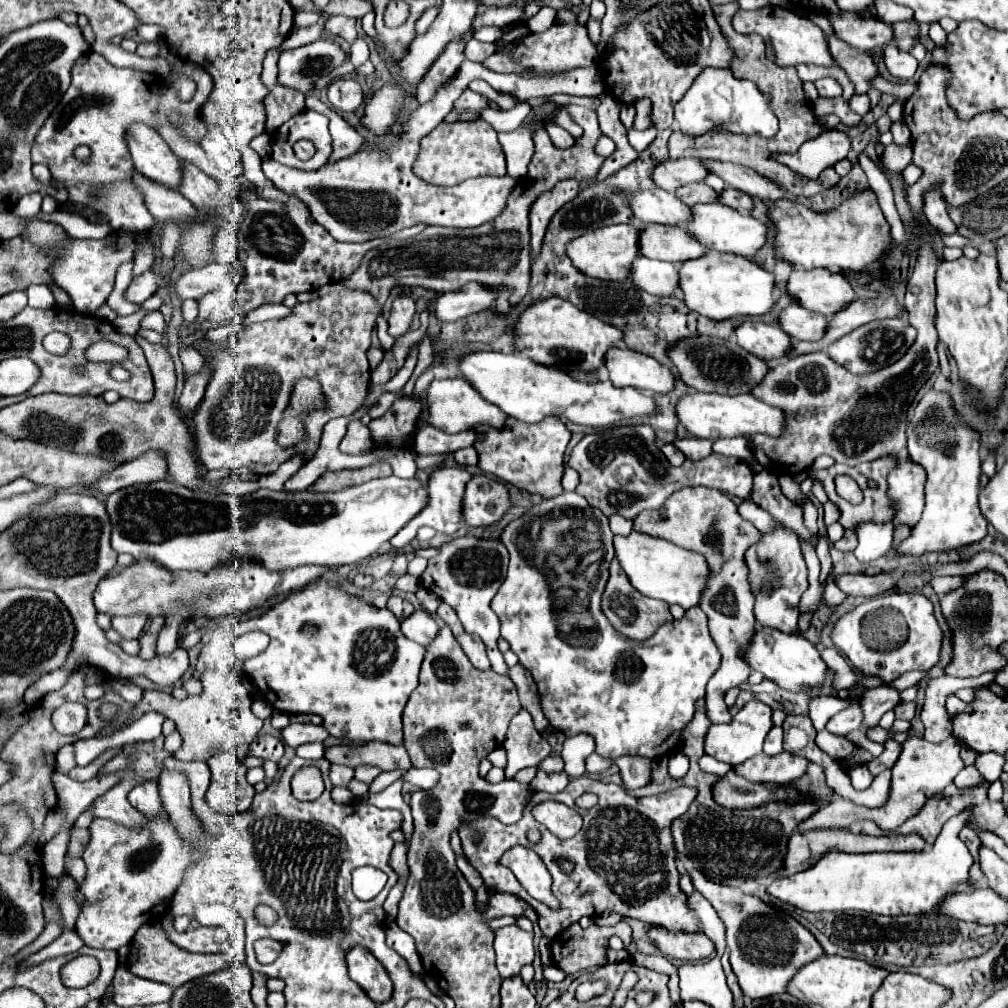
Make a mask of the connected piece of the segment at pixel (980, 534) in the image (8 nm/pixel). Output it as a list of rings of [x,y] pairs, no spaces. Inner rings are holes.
[[[931,390],[923,396],[909,422],[907,440],[911,458],[927,470],[925,510],[895,554],[919,558],[927,552],[947,552],[983,540],[987,536],[987,522],[977,504],[981,474],[979,438],[959,422],[945,392]]]

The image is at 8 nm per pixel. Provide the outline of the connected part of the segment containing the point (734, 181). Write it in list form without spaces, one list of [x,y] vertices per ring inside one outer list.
[[[709,160],[709,170],[713,170],[713,174],[721,176],[727,182],[727,186],[739,188],[739,190],[747,192],[749,196],[761,198],[763,202],[769,200],[773,204],[773,202],[777,202],[777,200],[781,200],[781,198],[787,196],[785,190],[777,182],[773,182],[773,180],[757,174],[755,170],[751,170],[747,166]]]

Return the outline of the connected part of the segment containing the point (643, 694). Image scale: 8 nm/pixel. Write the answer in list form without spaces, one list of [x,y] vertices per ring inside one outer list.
[[[563,492],[561,496],[547,500],[545,508],[539,510],[535,508],[531,514],[513,520],[501,534],[501,542],[507,546],[511,554],[509,572],[499,592],[491,600],[491,608],[501,620],[501,636],[511,644],[511,650],[519,656],[523,668],[527,668],[533,674],[533,680],[541,694],[543,712],[555,730],[563,732],[565,736],[575,736],[581,732],[591,734],[595,738],[596,753],[604,758],[615,759],[624,755],[647,756],[647,758],[663,756],[677,748],[679,730],[683,734],[687,722],[695,714],[697,698],[705,696],[705,686],[721,662],[721,654],[707,628],[707,616],[697,606],[689,608],[685,610],[685,616],[681,620],[671,620],[665,626],[659,626],[659,630],[645,642],[637,642],[619,634],[609,624],[609,620],[601,610],[601,594],[609,578],[607,558],[601,562],[601,574],[597,576],[597,580],[587,584],[581,582],[565,584],[565,590],[557,590],[555,586],[559,584],[549,582],[545,568],[535,566],[535,560],[529,558],[523,552],[523,548],[519,548],[519,540],[525,524],[531,524],[535,518],[541,520],[545,518],[545,514],[553,514],[553,510],[567,508],[567,502],[569,508],[577,510],[583,510],[587,506],[587,516],[593,518],[595,528],[605,528],[605,532],[609,530],[607,518],[599,510],[591,508],[587,500],[583,500],[577,492]]]

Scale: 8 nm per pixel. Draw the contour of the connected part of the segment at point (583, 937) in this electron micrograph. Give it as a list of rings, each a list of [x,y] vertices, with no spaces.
[[[625,920],[611,928],[599,928],[593,924],[587,930],[573,924],[553,940],[553,960],[569,976],[591,966],[603,966],[607,964],[607,940],[613,934],[623,940],[625,949],[632,942],[632,930]]]

